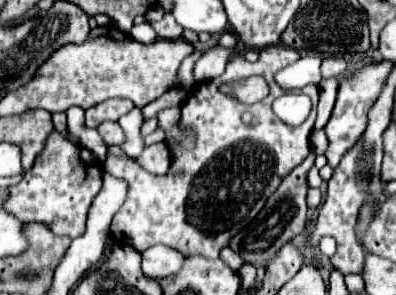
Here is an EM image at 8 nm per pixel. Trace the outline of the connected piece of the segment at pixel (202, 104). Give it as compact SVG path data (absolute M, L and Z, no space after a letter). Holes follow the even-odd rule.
M268 45L260 51L256 63L248 63L236 55L228 61L224 75L196 85L186 97L180 117L180 129L194 133L196 141L194 147L184 147L176 141L170 145L172 173L168 177L152 175L132 157L106 155L104 171L128 183L128 199L114 215L110 232L140 253L152 245L166 245L182 255L200 253L216 259L220 251L228 247L232 235L244 229L260 213L282 177L298 167L310 153L318 87L306 89L314 109L300 127L282 123L272 111L274 99L284 95L284 89L274 81L274 75L278 69L298 59L300 53L292 47ZM250 75L262 75L266 79L270 85L270 95L266 99L246 105L218 91L222 83L232 83Z

